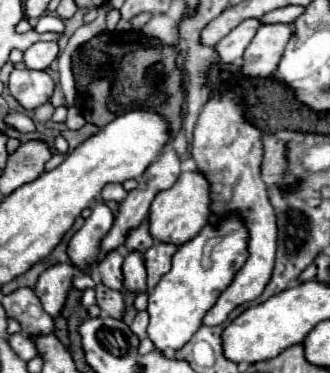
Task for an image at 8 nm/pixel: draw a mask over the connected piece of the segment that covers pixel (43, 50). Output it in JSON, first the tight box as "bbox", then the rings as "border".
{"bbox":[24,41,58,69],"border":[[[38,41],[24,51],[24,67],[26,69],[48,69],[48,65],[56,59],[58,45],[54,41]]]}

